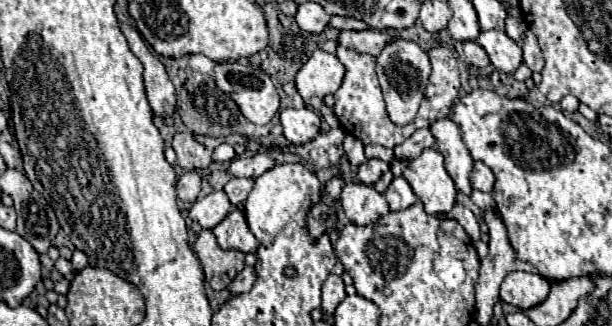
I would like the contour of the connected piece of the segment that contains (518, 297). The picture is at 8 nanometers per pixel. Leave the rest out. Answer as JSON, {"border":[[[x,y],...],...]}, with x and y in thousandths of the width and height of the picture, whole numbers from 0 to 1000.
{"border":[[[838,831],[828,837],[819,868],[819,917],[851,948],[881,936],[897,905],[897,868],[877,837]]]}

